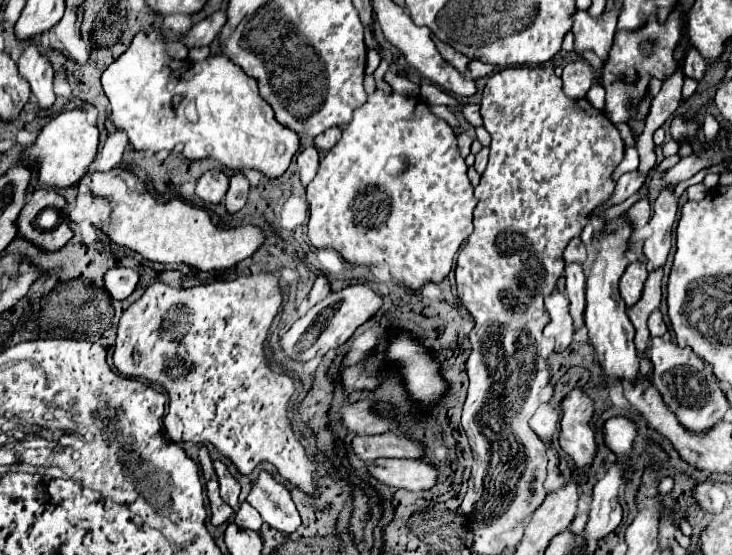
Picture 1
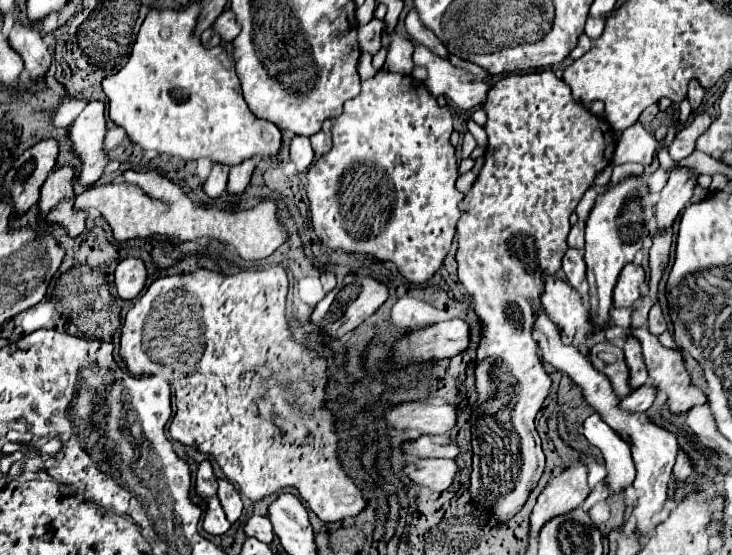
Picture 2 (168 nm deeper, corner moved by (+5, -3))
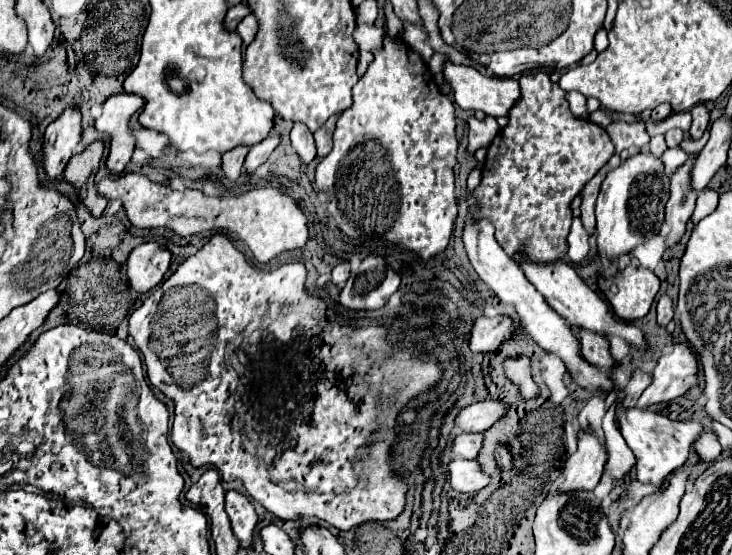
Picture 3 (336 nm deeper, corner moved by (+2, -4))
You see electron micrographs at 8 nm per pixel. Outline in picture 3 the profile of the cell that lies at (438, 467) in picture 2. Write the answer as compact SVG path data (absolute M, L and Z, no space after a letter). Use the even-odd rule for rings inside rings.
M452 459L448 465L448 477L450 487L460 493L474 493L488 485L488 477L480 471L480 465L476 461Z

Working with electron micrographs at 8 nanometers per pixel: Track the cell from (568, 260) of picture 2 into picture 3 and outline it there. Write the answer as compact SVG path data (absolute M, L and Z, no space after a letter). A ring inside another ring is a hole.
M576 217L574 223L572 223L572 231L568 235L568 259L572 263L582 263L586 259L586 255L590 253L590 247L588 247L588 233L584 231L580 219Z

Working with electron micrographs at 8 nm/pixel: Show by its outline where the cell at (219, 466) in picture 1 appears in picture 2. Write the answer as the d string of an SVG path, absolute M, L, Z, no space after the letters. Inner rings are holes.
M219 480L219 500L227 514L227 520L235 524L243 512L243 502L239 498L239 492L233 488L229 480Z

